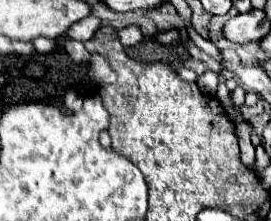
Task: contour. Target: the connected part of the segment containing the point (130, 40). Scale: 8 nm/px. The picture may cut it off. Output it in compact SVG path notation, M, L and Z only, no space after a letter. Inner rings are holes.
M128 25L128 27L124 27L124 29L118 31L118 37L120 37L120 43L124 47L132 47L132 45L136 45L136 43L142 41L142 31L136 25Z

